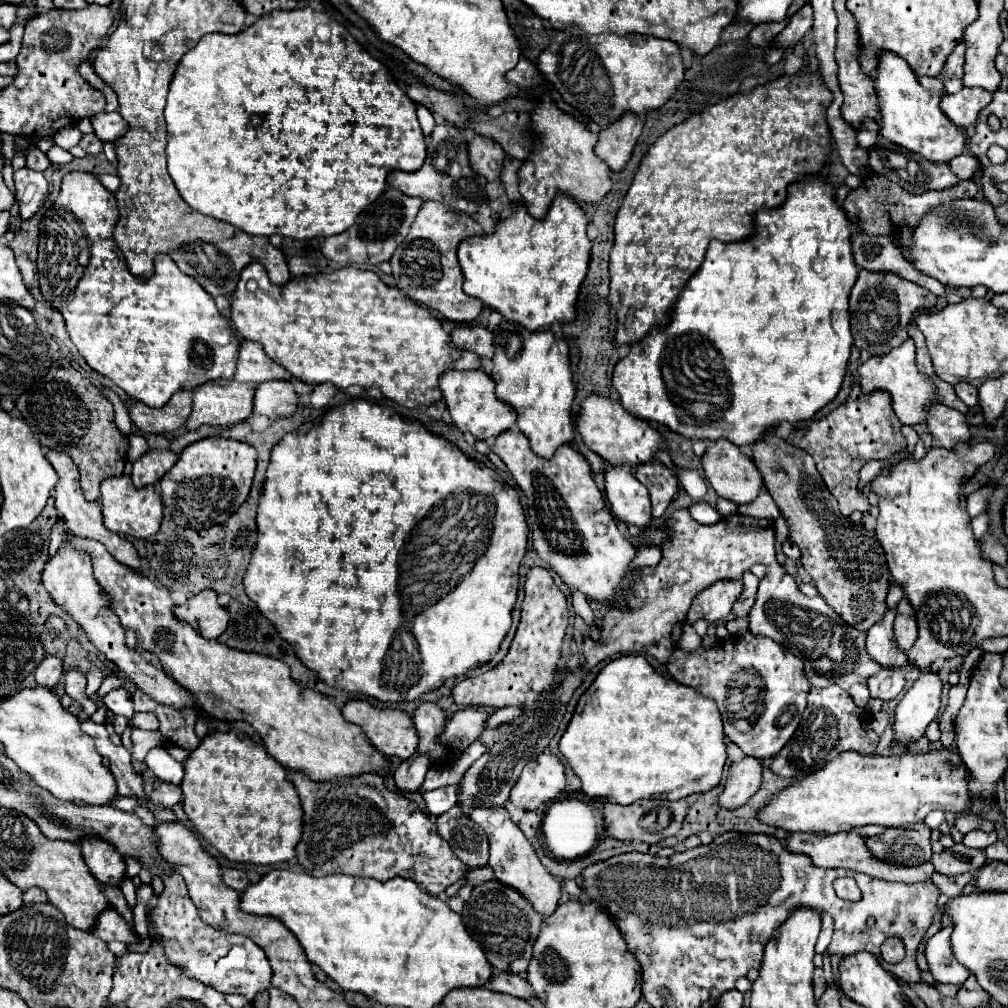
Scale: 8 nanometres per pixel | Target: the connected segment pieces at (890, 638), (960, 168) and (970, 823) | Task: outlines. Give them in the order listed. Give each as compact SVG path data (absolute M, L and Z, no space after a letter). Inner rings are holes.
M888 608L886 616L868 630L866 648L870 658L882 666L908 666L910 660L906 660L906 652L902 652L894 642L894 630L892 630L894 616L896 610Z
M962 154L962 156L956 156L954 160L950 160L950 168L960 180L970 180L978 170L978 160L974 156Z
M976 814L956 816L954 826L956 826L962 834L966 834L966 832L970 832L970 830L984 830L984 832L992 832L992 830L994 830L994 824L992 824L990 820L984 820L984 818L980 818L980 816L976 816Z

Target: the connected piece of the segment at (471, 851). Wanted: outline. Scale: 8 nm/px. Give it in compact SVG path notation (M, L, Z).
M458 806L436 818L438 834L450 844L454 854L468 868L484 868L488 864L488 840L480 826L460 812Z

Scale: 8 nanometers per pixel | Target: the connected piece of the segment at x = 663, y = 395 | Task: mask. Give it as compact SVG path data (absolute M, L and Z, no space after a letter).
M816 176L814 180L808 178L806 184L804 182L792 184L792 188L788 190L786 202L778 210L762 210L756 216L760 216L760 224L756 224L756 234L750 240L734 242L734 244L724 244L720 240L710 242L702 268L690 278L682 296L678 296L678 304L670 308L670 320L658 330L654 328L640 342L636 342L630 354L616 364L612 386L620 394L620 402L630 414L642 420L664 424L672 432L686 436L690 440L726 438L736 446L750 446L758 442L766 434L766 430L774 430L780 422L794 424L794 422L812 418L820 408L824 408L840 392L840 386L846 374L846 364L850 358L850 346L852 346L848 296L858 276L858 268L854 264L854 254L850 246L850 228L848 228L846 212L836 204L830 184L822 180L820 176Z

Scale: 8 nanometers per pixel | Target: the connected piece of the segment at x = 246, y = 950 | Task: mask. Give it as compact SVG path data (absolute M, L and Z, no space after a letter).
M168 876L164 878L164 892L158 896L158 906L152 912L152 922L156 924L158 932L162 934L162 944L166 950L166 956L184 972L190 972L194 980L206 982L212 988L216 988L222 994L242 994L250 1002L254 996L270 988L270 962L262 948L254 944L250 938L240 936L240 942L236 944L234 934L226 934L222 930L216 930L202 922L198 916L196 906L192 904L184 878L182 876Z

